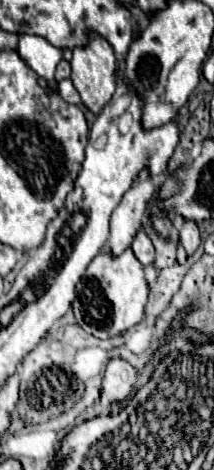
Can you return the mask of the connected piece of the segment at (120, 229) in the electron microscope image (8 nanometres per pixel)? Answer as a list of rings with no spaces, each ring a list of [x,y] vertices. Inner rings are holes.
[[[141,170],[137,174],[133,186],[123,196],[121,204],[111,214],[111,234],[107,246],[113,254],[121,254],[131,246],[135,232],[141,228],[141,220],[145,216],[145,206],[149,206],[149,198],[155,194],[155,180],[149,170]]]

